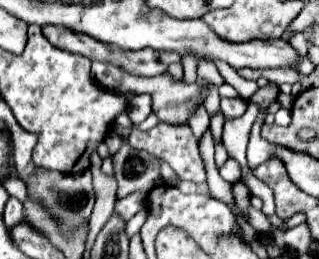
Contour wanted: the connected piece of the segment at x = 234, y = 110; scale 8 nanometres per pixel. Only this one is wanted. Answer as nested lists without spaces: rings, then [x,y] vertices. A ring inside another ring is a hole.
[[[222,99],[222,113],[226,119],[236,119],[244,115],[244,101],[242,99]]]

